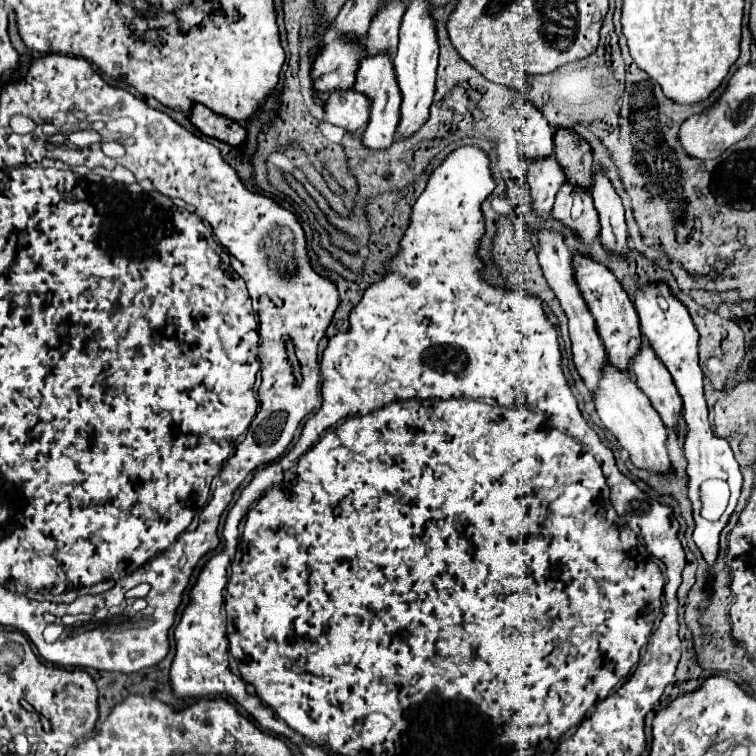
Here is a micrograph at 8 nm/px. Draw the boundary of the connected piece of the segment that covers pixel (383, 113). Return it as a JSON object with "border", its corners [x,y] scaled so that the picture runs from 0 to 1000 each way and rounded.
{"border":[[[501,69],[496,74],[485,74],[483,79],[478,79],[478,90],[472,93],[472,106],[467,116],[472,116],[475,122],[483,122],[485,127],[493,127],[491,156],[488,156],[485,172],[480,175],[480,190],[493,198],[517,193],[517,185],[522,183],[520,177],[525,175],[525,167],[530,159],[530,119],[525,111],[522,90],[520,90],[520,71]]]}

